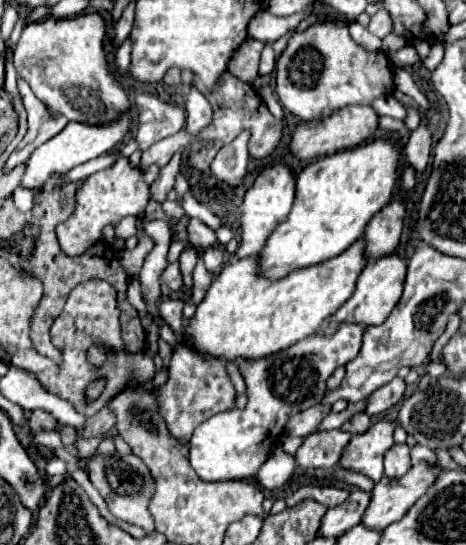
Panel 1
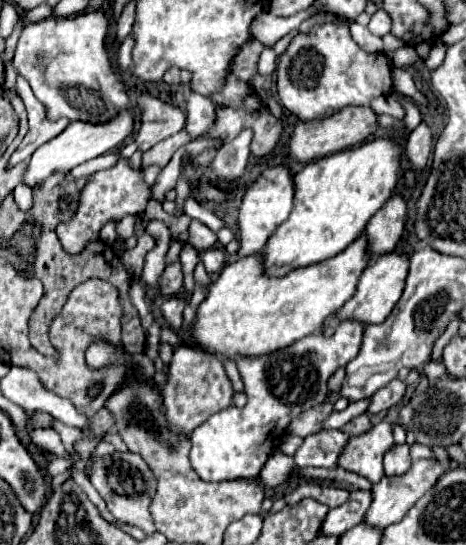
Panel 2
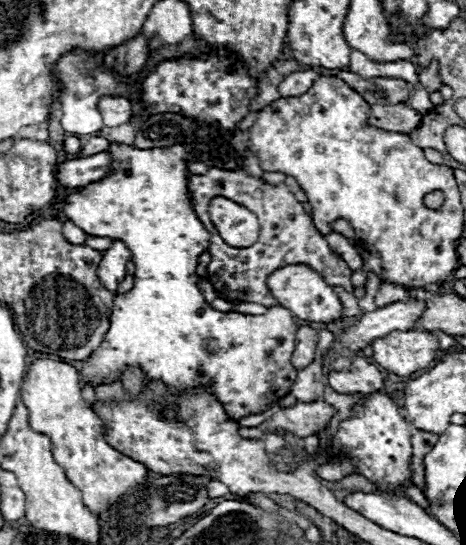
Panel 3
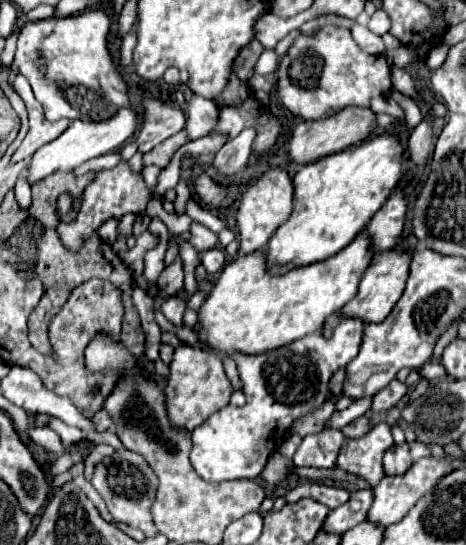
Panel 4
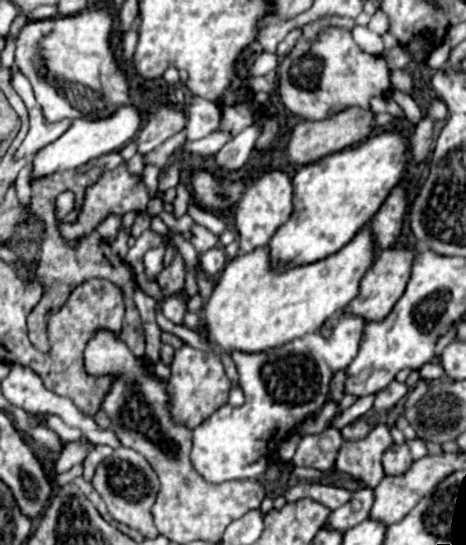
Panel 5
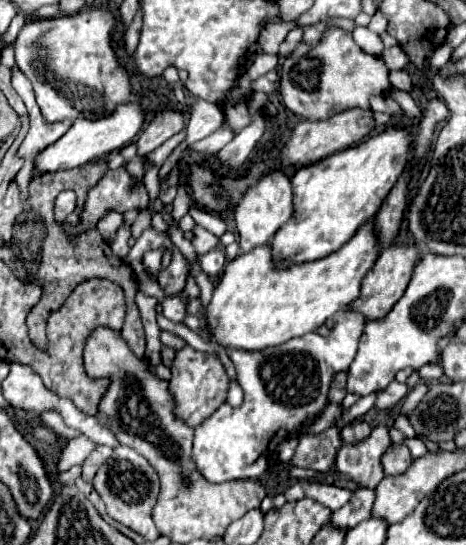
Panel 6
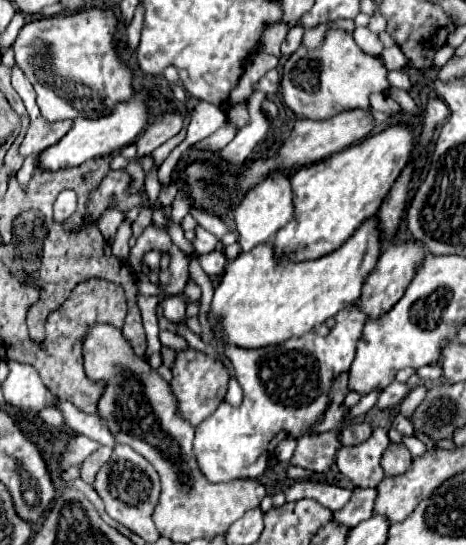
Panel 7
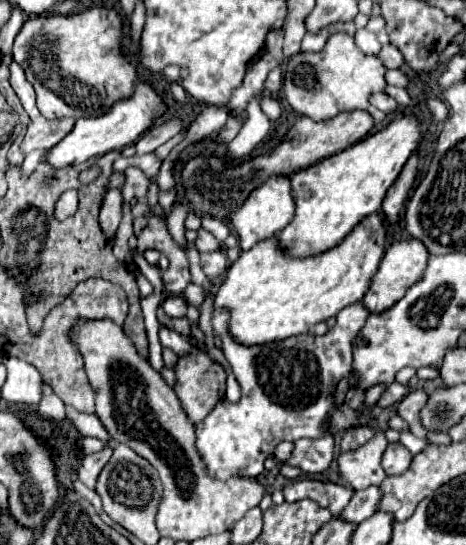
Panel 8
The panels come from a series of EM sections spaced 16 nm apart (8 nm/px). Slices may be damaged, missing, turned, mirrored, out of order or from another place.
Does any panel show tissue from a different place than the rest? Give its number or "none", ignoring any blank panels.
3

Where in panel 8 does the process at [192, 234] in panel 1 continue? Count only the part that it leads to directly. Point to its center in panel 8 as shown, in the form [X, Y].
[205, 243]

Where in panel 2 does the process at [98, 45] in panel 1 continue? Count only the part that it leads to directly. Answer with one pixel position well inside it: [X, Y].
[66, 61]

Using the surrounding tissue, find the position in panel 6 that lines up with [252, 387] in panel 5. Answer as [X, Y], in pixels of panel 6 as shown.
[252, 387]

